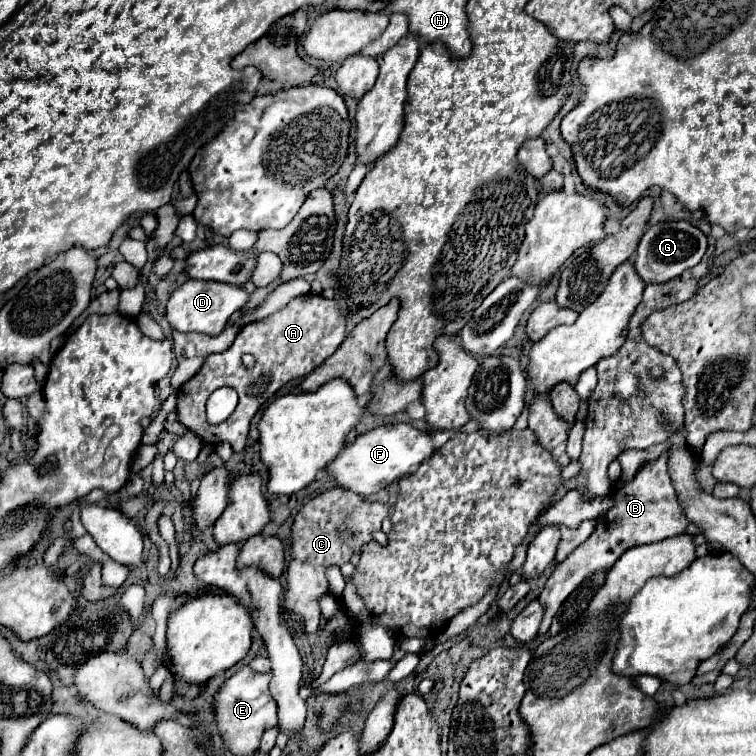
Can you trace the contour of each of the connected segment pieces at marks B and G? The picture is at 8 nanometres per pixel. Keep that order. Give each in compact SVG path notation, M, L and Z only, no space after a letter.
M664 452L656 462L642 466L642 470L636 474L636 478L632 482L612 486L610 496L614 500L614 508L610 508L606 514L602 514L598 518L594 534L582 546L578 546L562 564L556 566L556 570L548 578L544 590L538 598L540 604L546 608L546 616L542 618L542 628L538 630L538 638L546 636L550 622L552 622L554 614L558 612L558 608L562 606L562 602L592 572L612 568L614 562L632 546L660 542L660 540L684 534L684 528L688 526L688 518L682 512L676 490L668 476L668 464L666 464L668 458L666 456L668 454Z
M660 222L650 226L642 236L634 258L634 268L644 284L664 284L666 280L678 278L682 272L694 268L702 260L706 248L706 236L690 222Z

